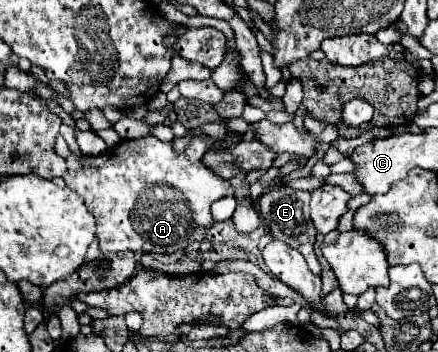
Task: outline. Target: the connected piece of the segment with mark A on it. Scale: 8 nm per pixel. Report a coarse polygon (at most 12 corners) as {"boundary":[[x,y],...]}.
{"boundary":[[74,127],[64,183],[104,253],[174,253],[204,239],[234,193],[202,157],[242,139],[198,129],[86,157]]}

